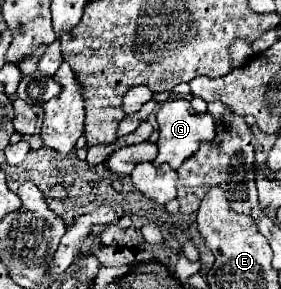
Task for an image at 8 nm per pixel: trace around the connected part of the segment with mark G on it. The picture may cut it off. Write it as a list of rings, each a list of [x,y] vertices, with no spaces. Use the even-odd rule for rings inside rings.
[[[184,98],[164,102],[164,104],[160,106],[156,118],[158,118],[158,134],[160,134],[160,136],[158,136],[158,142],[156,142],[156,146],[158,146],[158,156],[156,156],[156,160],[152,162],[154,166],[170,164],[172,168],[180,168],[180,164],[198,150],[200,142],[212,142],[212,140],[214,140],[214,134],[216,134],[216,132],[214,132],[214,130],[216,130],[214,118],[212,118],[208,112],[206,112],[206,114],[194,112],[192,104],[190,104],[188,100],[184,100]]]

